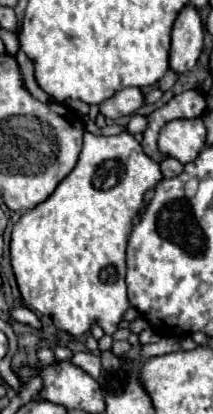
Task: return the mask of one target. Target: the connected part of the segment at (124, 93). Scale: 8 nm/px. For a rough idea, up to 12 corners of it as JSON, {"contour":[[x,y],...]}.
{"contour":[[122,88],[98,104],[104,118],[134,114],[144,96],[138,88]]}

